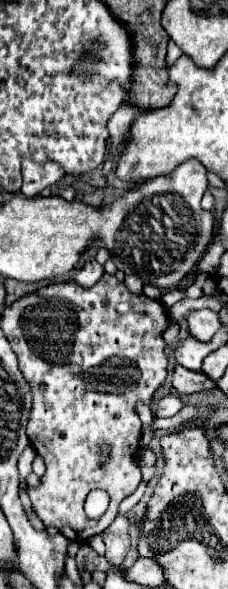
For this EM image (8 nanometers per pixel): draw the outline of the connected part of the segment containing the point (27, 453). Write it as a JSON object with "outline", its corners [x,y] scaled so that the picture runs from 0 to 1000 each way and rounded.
{"outline":[[[118,759],[92,776],[83,776],[83,830],[118,834],[118,806],[136,803],[136,786],[154,779],[154,766],[136,759]]]}

